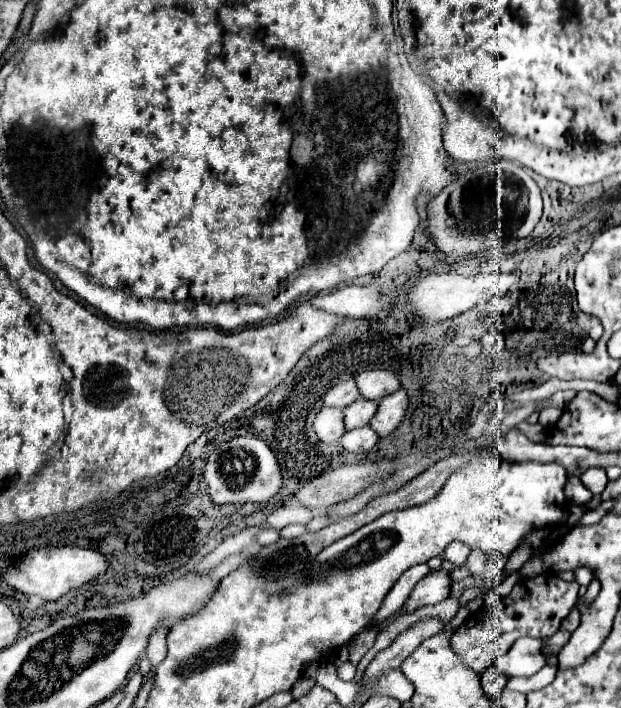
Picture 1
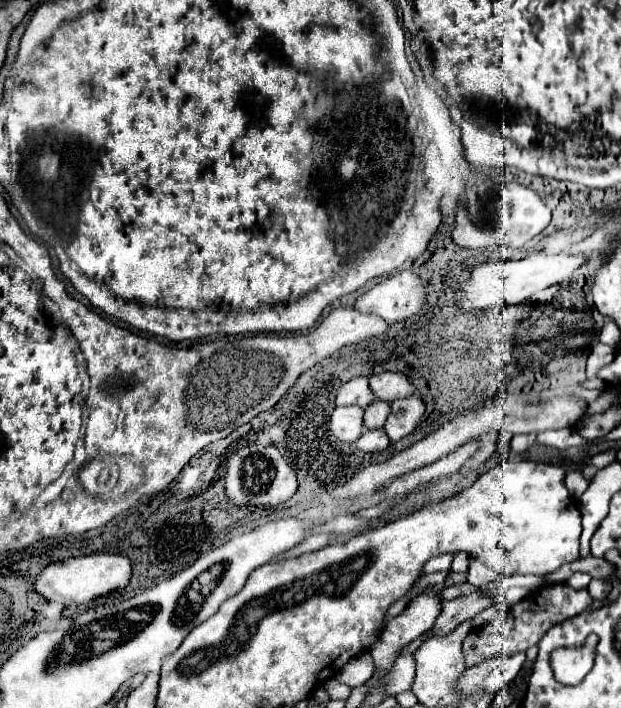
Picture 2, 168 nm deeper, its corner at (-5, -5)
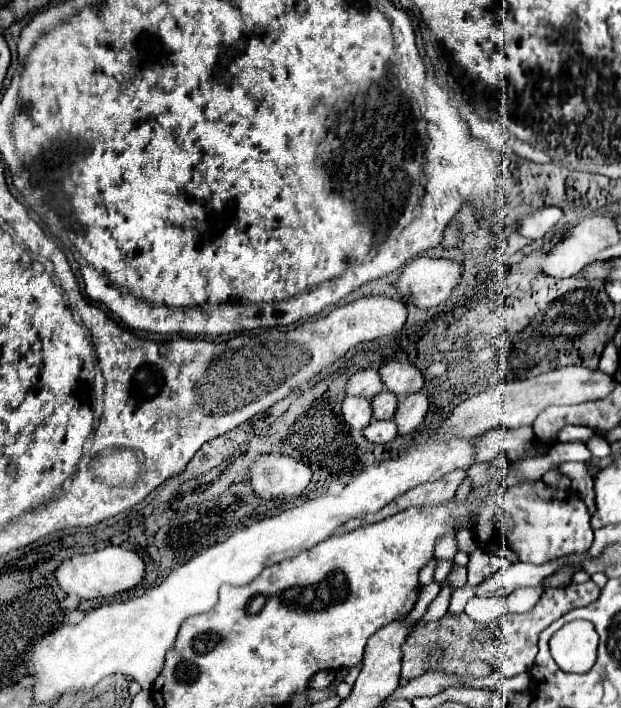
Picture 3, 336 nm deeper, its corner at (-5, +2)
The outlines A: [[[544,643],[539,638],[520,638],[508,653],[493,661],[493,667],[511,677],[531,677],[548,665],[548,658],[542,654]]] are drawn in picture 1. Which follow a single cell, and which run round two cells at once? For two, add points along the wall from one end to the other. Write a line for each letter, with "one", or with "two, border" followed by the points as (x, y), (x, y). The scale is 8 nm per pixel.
A: one

